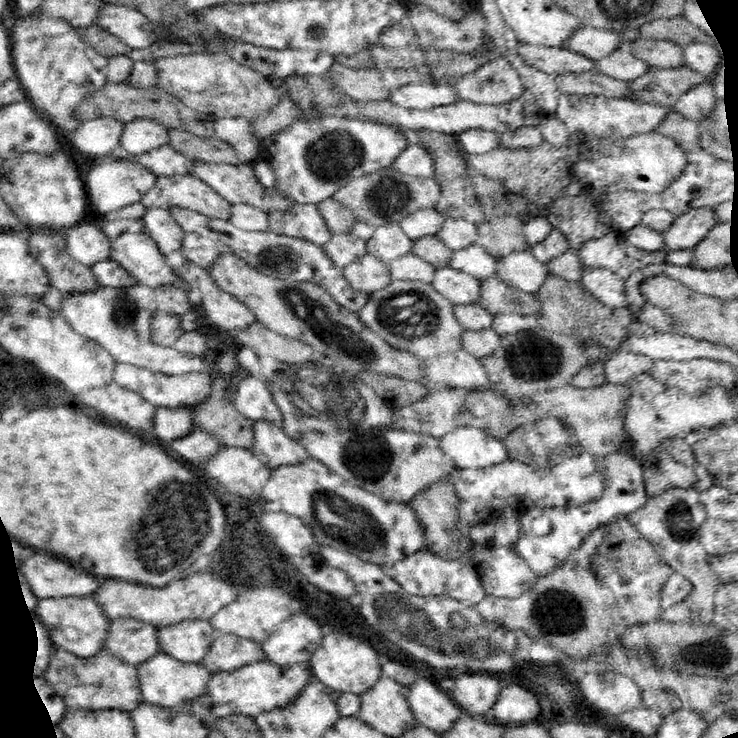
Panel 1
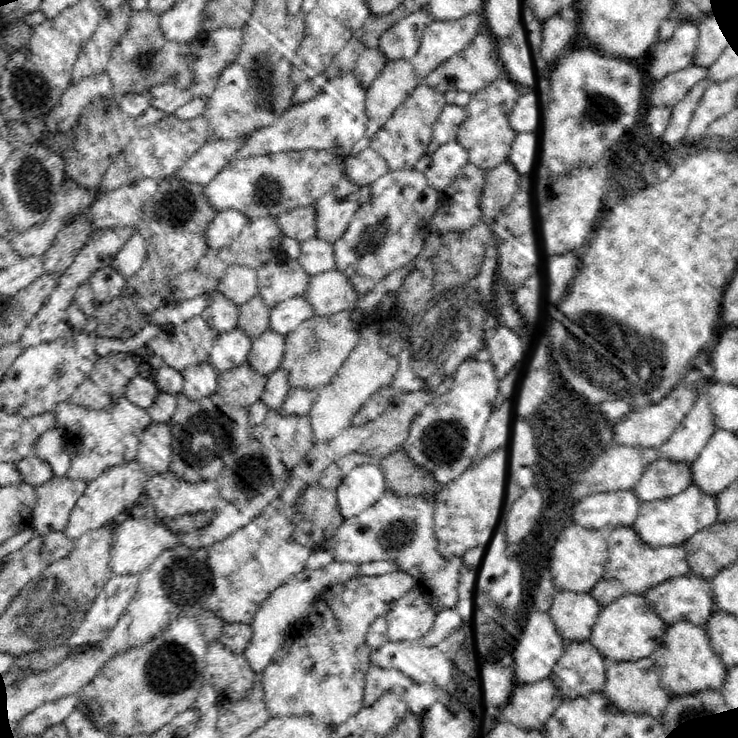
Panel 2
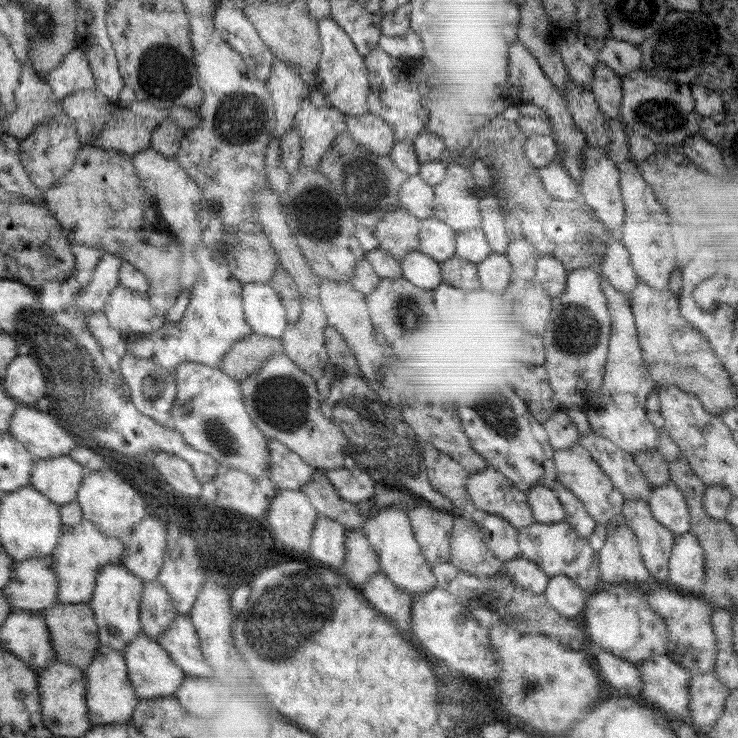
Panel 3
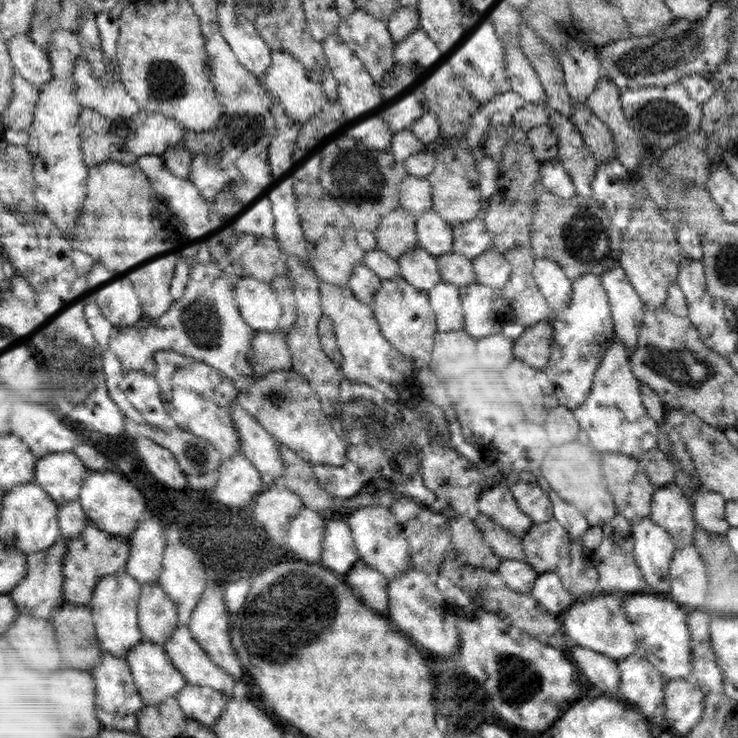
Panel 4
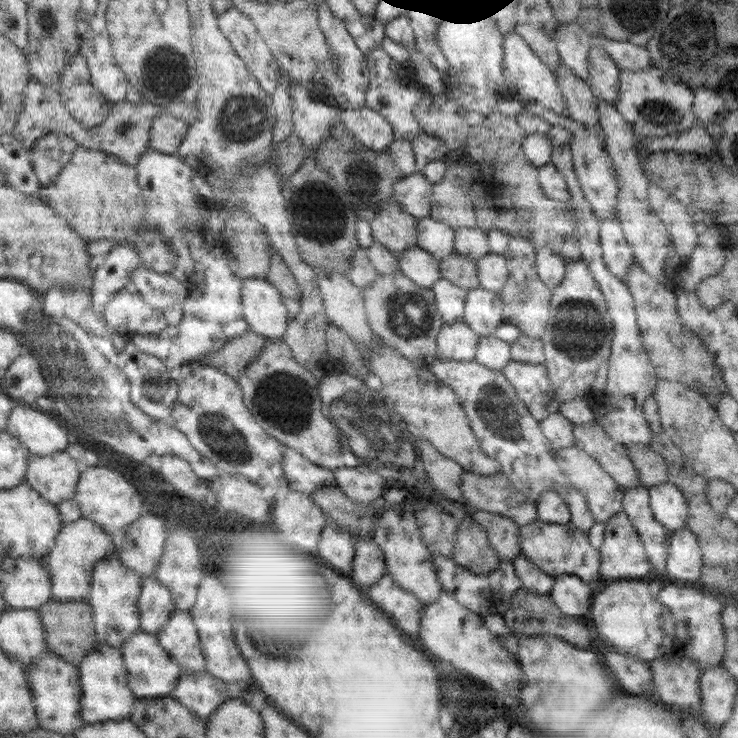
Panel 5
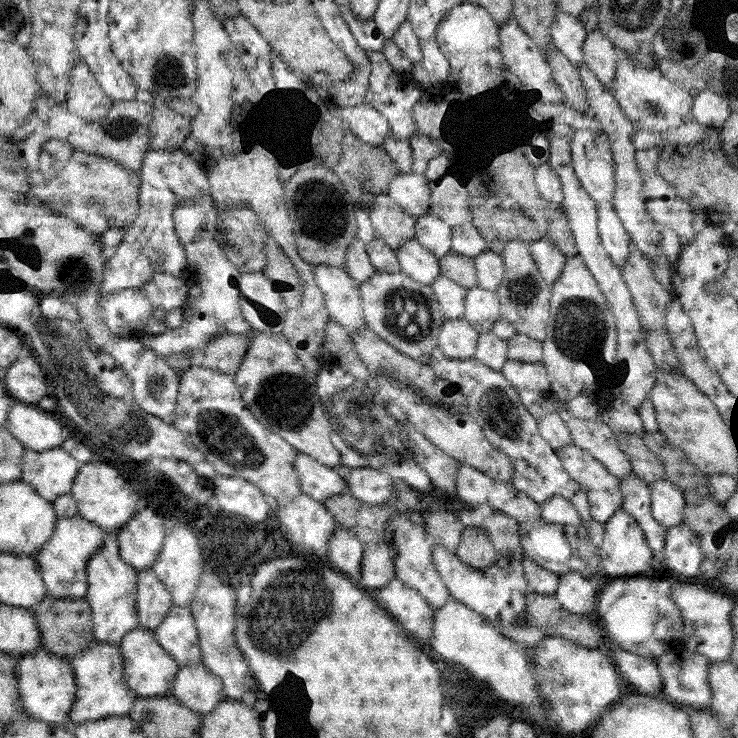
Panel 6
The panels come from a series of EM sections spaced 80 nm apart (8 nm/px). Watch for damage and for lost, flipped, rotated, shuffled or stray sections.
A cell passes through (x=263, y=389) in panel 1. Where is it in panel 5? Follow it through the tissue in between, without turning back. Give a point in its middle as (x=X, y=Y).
(x=363, y=487)

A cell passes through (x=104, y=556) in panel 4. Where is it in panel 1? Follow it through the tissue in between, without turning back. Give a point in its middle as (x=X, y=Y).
(x=296, y=727)

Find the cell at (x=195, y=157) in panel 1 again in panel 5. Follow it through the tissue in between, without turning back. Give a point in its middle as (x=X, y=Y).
(x=651, y=468)

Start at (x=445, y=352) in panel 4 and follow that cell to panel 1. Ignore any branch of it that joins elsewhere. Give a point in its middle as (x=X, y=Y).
(x=366, y=274)

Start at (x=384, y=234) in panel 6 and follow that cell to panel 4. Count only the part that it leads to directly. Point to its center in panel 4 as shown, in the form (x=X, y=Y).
(x=396, y=234)

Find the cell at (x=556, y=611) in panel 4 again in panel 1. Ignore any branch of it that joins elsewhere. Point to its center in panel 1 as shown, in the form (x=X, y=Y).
(x=87, y=244)

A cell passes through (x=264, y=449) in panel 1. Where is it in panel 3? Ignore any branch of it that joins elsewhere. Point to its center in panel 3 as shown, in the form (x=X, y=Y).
(x=287, y=472)

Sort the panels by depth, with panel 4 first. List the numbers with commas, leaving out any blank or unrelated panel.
4, 2, 3, 5, 6, 1

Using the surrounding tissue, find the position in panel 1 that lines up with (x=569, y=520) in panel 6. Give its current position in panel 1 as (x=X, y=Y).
(x=158, y=233)

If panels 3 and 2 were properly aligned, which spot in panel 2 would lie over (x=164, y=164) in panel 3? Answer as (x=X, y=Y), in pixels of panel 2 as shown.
(x=256, y=634)

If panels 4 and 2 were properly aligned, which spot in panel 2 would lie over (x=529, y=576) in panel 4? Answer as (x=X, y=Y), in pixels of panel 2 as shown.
(x=524, y=144)

